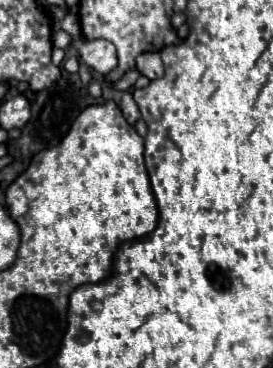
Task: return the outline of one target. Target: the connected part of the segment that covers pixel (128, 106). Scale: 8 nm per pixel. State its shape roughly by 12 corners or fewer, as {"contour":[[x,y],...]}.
{"contour":[[124,91],[120,109],[130,125],[140,119],[130,91]]}

